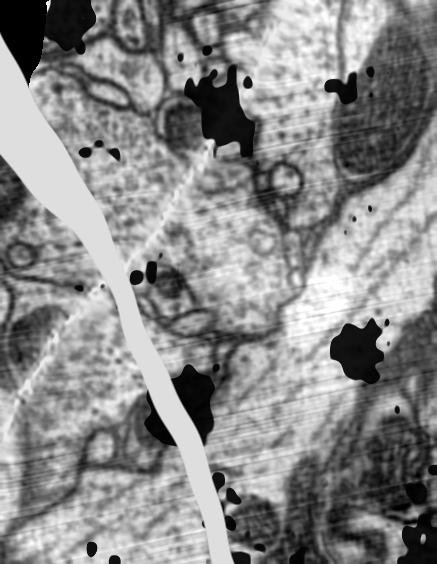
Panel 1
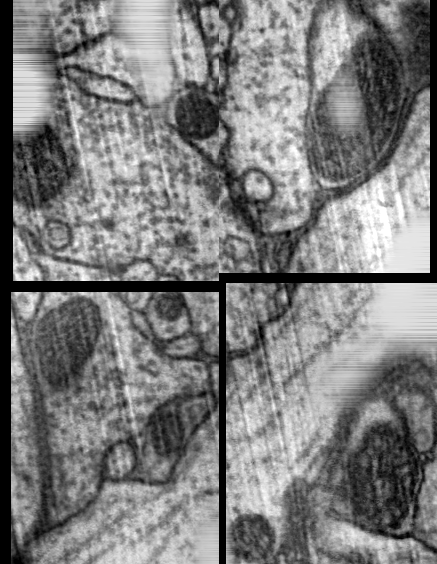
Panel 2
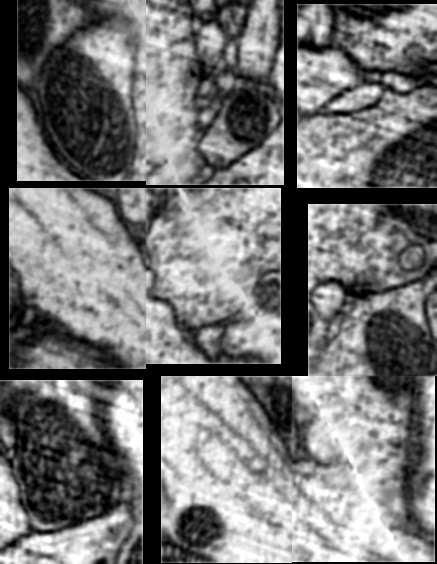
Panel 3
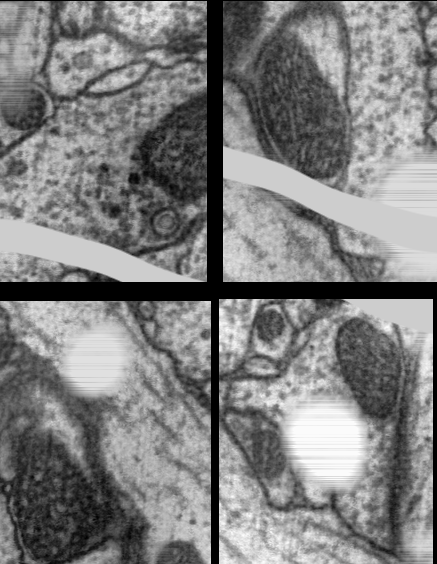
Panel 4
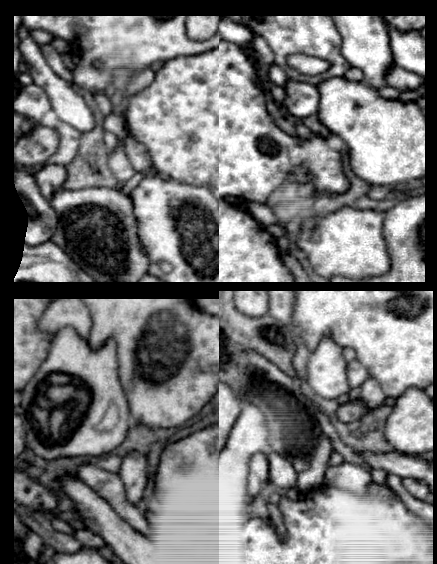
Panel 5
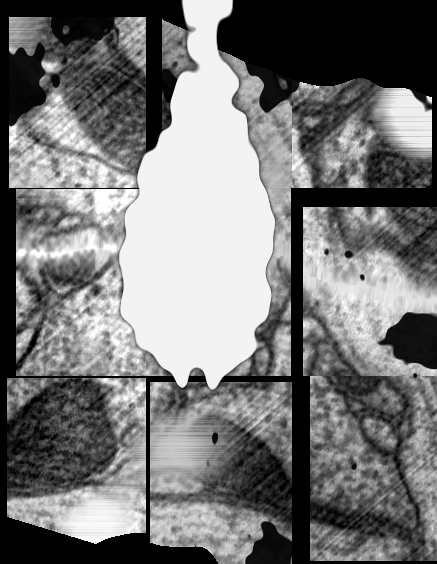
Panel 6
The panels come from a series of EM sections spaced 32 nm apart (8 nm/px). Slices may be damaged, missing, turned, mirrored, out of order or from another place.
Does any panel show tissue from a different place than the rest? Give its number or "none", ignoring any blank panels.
5

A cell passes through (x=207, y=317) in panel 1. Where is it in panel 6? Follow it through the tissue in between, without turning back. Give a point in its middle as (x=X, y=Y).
(x=262, y=362)

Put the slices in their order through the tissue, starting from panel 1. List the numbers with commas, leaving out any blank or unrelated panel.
1, 2, 4, 3, 6

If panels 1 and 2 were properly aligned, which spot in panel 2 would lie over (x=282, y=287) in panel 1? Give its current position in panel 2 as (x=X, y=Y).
(x=269, y=304)

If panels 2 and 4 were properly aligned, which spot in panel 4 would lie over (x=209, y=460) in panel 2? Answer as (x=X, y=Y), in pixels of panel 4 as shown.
(x=228, y=481)

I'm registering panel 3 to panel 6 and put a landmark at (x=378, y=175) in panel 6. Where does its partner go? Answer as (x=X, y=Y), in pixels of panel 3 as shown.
(x=49, y=407)

